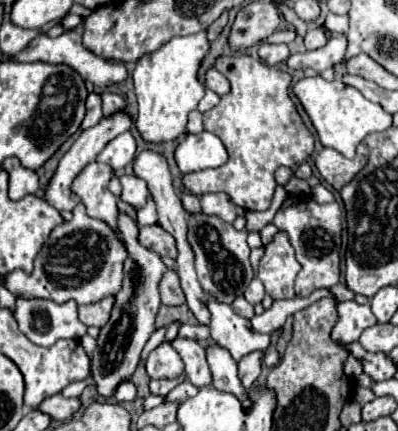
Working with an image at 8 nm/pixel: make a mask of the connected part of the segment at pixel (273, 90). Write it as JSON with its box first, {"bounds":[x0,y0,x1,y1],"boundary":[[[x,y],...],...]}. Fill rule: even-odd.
{"bounds":[183,54,315,210],"boundary":[[[247,54],[219,56],[215,70],[231,82],[231,90],[221,96],[215,108],[203,114],[203,126],[221,138],[229,160],[219,168],[183,174],[183,186],[195,196],[225,192],[239,208],[267,210],[277,186],[273,178],[275,170],[279,166],[299,166],[305,162],[313,154],[315,138],[297,114],[295,102],[289,98],[289,72],[267,66]]]}

